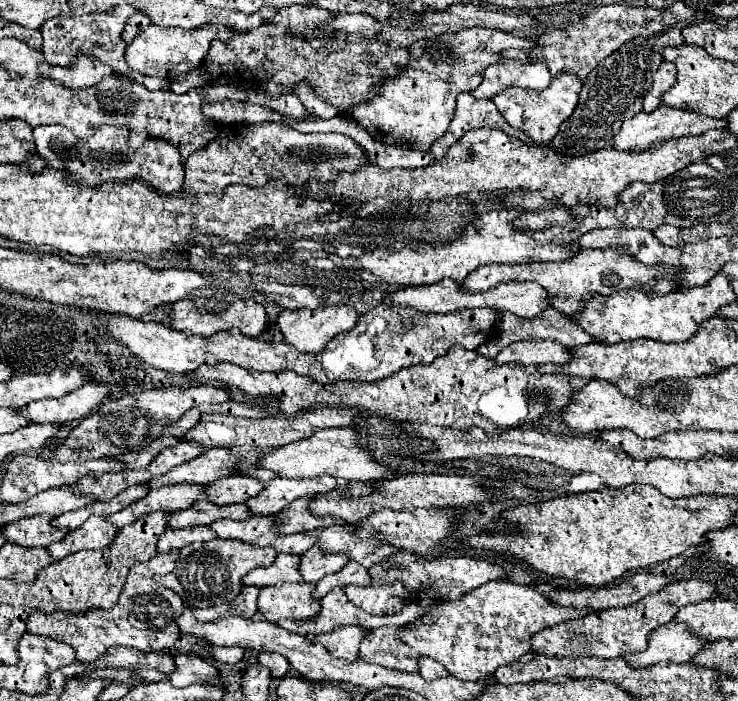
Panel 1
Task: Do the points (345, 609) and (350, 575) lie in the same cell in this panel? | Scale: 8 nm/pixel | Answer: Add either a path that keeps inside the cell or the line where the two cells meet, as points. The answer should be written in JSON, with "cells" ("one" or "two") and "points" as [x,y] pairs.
{"cells":"two","points":[[321,600],[322,597],[325,597],[328,593],[330,593],[330,591],[332,591],[332,589],[338,587],[345,587]]}

